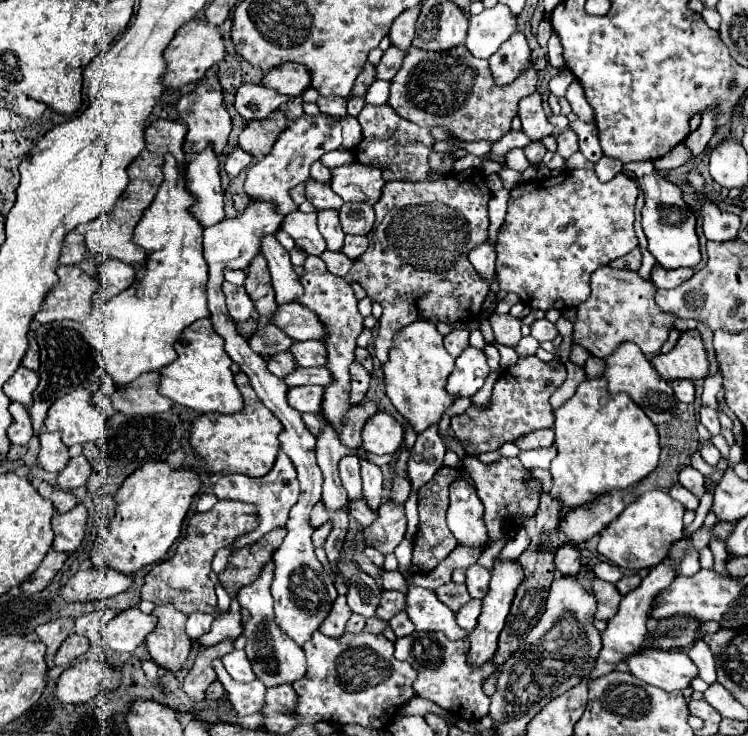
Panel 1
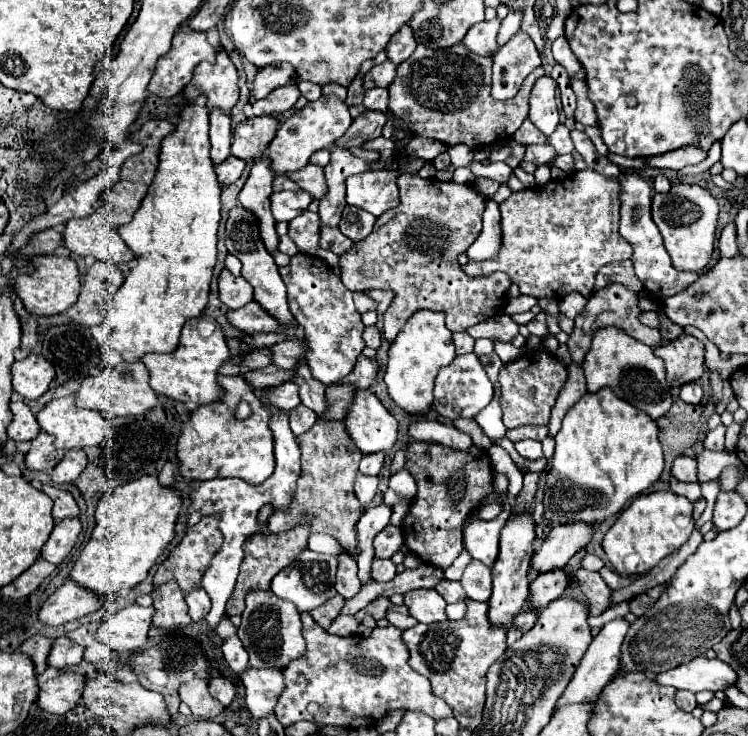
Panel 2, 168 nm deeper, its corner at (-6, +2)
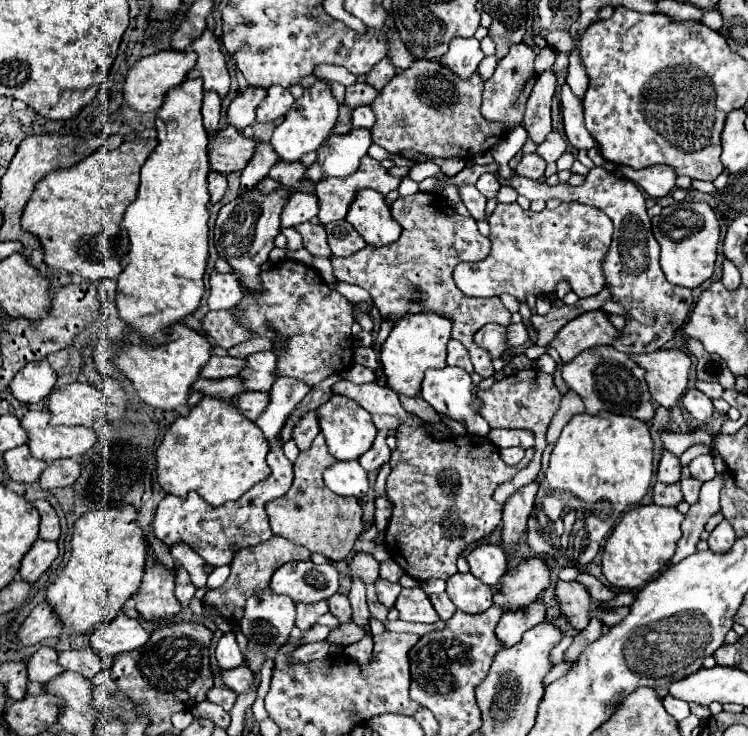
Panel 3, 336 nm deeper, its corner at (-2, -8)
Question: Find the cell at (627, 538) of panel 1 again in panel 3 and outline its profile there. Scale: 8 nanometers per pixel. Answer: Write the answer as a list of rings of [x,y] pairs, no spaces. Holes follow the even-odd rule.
[[[647,504],[629,510],[615,526],[603,548],[601,566],[609,584],[617,588],[641,590],[647,582],[651,582],[653,576],[659,574],[675,554],[677,540],[681,538],[681,522],[683,514],[671,506]]]

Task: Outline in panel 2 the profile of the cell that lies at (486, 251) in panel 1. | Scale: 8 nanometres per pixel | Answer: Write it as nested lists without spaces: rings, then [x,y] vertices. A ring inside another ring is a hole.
[[[485,200],[485,212],[483,212],[483,232],[479,238],[469,246],[467,256],[471,260],[489,260],[497,256],[499,242],[501,242],[501,228],[499,228],[499,206],[495,200]]]

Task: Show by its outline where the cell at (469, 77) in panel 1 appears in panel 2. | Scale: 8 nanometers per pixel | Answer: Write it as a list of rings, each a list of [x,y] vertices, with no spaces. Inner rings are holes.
[[[463,44],[443,50],[417,46],[417,50],[397,66],[397,76],[389,84],[389,112],[405,120],[417,136],[443,142],[447,146],[465,144],[471,150],[511,138],[529,112],[529,94],[545,70],[537,66],[523,82],[513,100],[497,102],[491,96],[491,58],[469,54]]]

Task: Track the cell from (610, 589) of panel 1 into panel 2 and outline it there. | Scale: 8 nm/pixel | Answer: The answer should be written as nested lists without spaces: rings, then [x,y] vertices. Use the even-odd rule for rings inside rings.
[[[579,568],[575,572],[577,576],[577,584],[581,588],[581,592],[585,594],[587,598],[587,604],[589,604],[589,614],[591,616],[599,616],[607,610],[609,606],[609,586],[605,586],[603,578],[597,574],[597,572],[589,572],[585,568]]]

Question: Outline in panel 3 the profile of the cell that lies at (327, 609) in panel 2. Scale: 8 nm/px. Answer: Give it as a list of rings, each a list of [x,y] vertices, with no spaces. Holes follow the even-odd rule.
[[[317,602],[317,604],[297,604],[297,628],[301,630],[309,630],[313,628],[313,624],[319,620],[319,616],[323,616],[325,612],[329,612],[327,602]]]

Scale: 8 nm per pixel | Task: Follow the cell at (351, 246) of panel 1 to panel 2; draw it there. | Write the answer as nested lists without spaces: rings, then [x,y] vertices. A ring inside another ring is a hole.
[[[321,226],[319,246],[321,246],[321,248],[325,248],[325,250],[331,250],[333,254],[343,254],[345,250],[349,250],[351,242],[349,242],[349,238],[345,238],[337,228]]]

